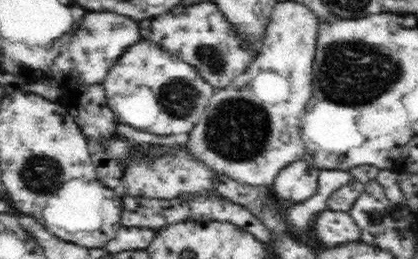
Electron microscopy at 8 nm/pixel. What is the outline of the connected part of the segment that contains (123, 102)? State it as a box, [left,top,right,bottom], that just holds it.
[104,42,214,136]

